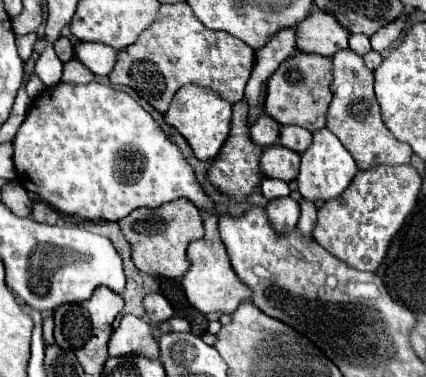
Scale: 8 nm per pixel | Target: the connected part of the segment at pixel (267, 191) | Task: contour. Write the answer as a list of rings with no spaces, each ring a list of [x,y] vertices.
[[[268,177],[262,179],[260,189],[262,189],[262,195],[264,195],[266,199],[286,197],[286,195],[290,193],[290,189],[288,189],[288,185],[286,185],[284,181],[280,181],[280,179],[268,179]]]

